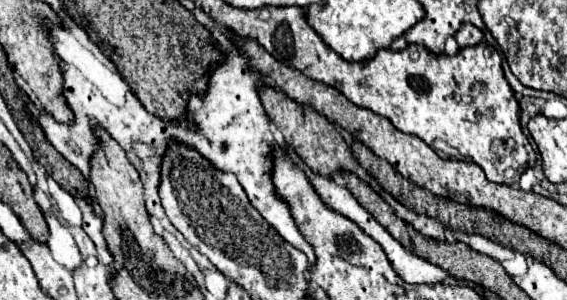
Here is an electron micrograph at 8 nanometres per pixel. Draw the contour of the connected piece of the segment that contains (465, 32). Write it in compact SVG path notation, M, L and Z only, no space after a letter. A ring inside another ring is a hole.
M464 24L464 26L462 26L454 36L456 36L456 40L458 40L460 48L480 44L480 42L482 42L482 38L484 38L482 30L478 30L478 28L476 28L476 26L472 26L472 24Z

